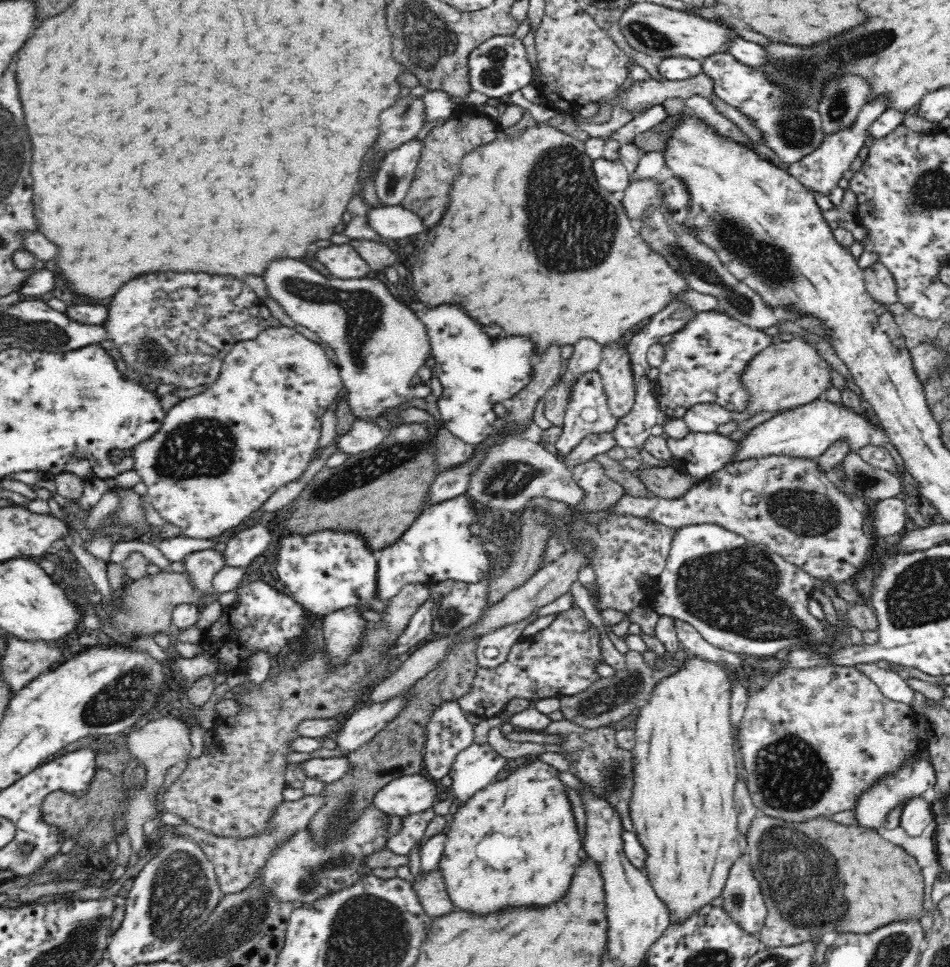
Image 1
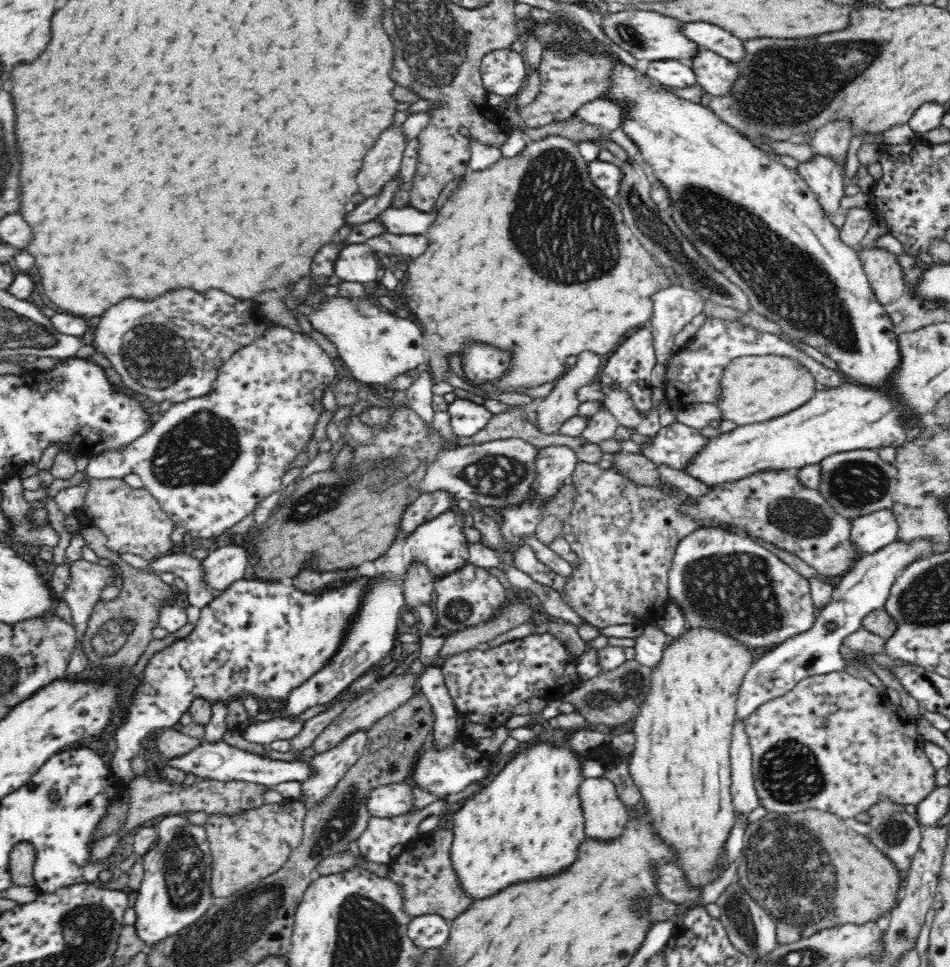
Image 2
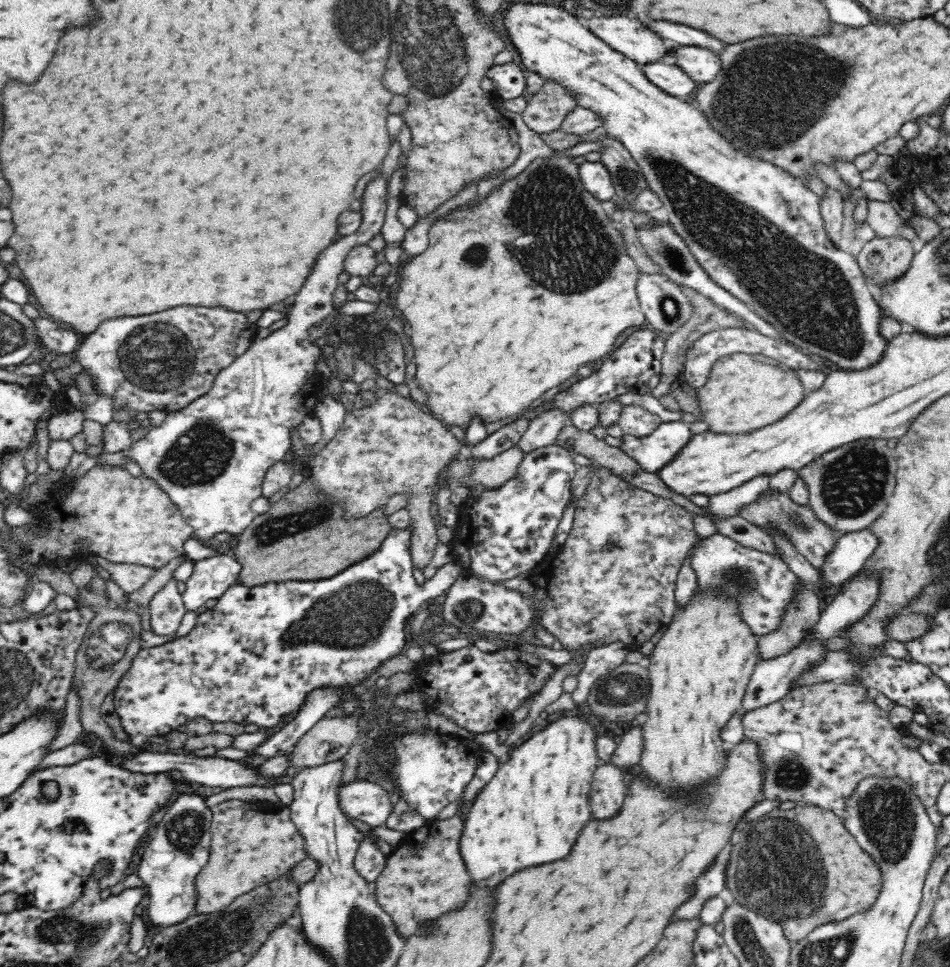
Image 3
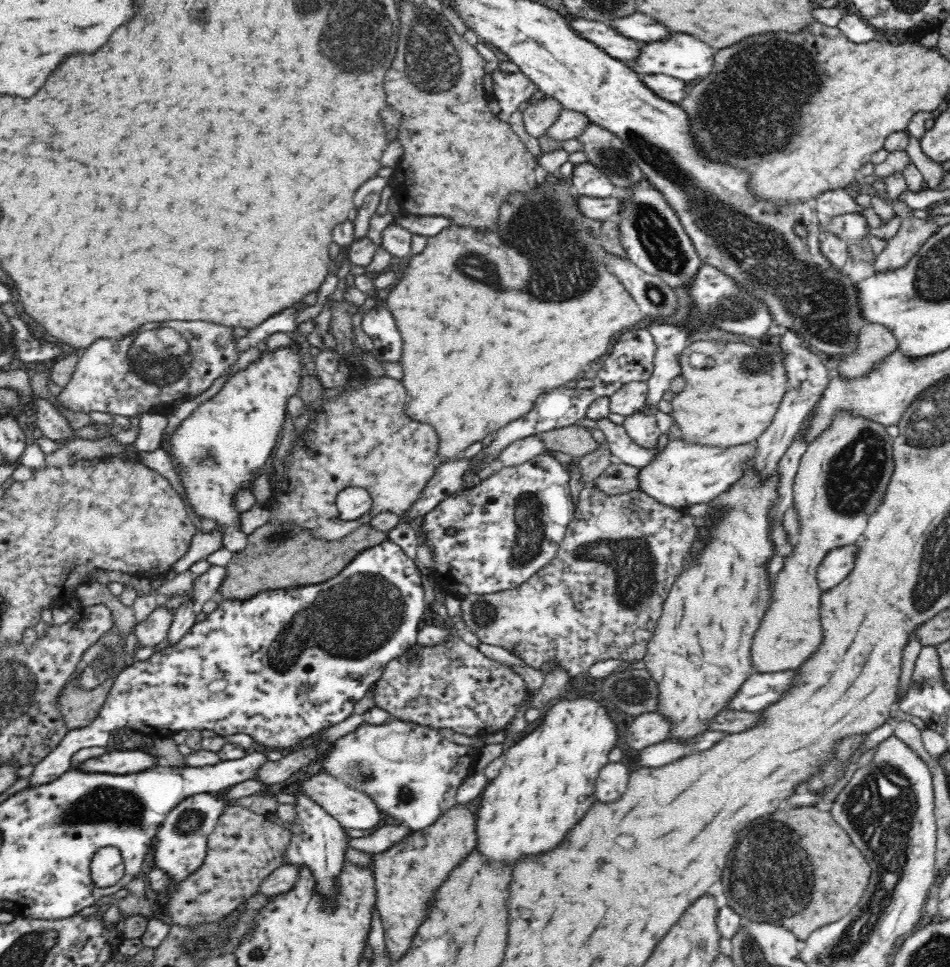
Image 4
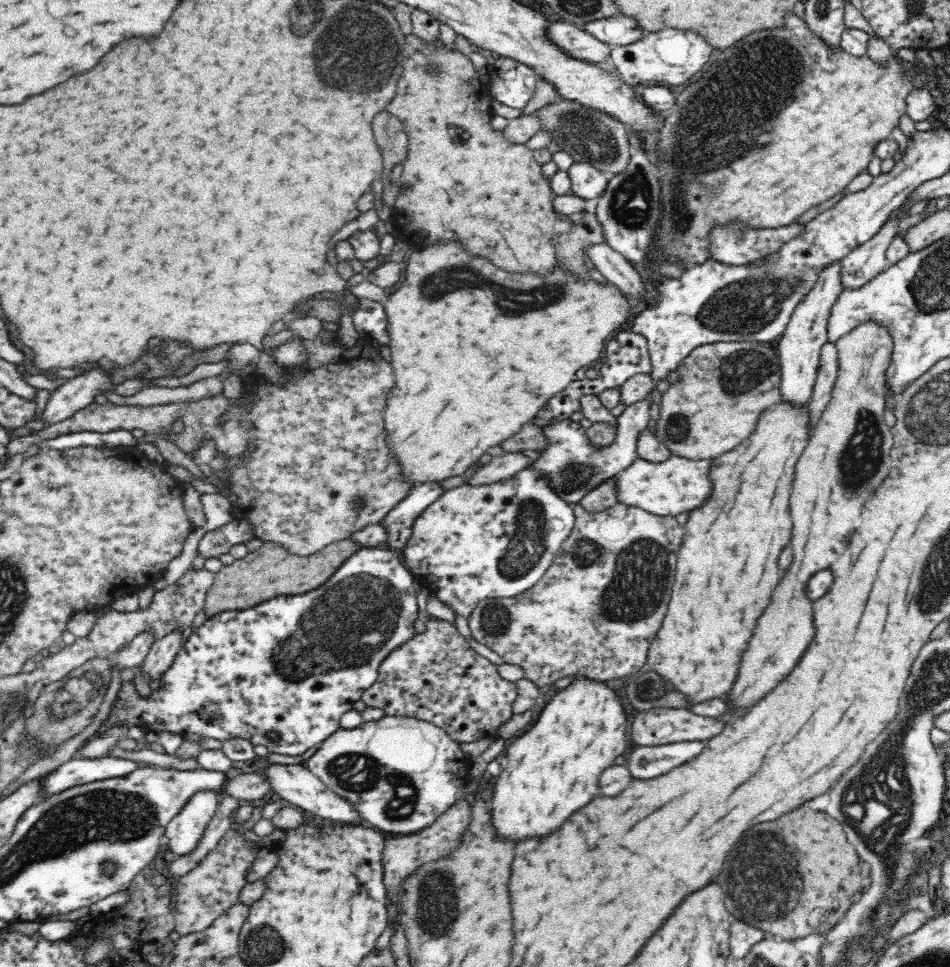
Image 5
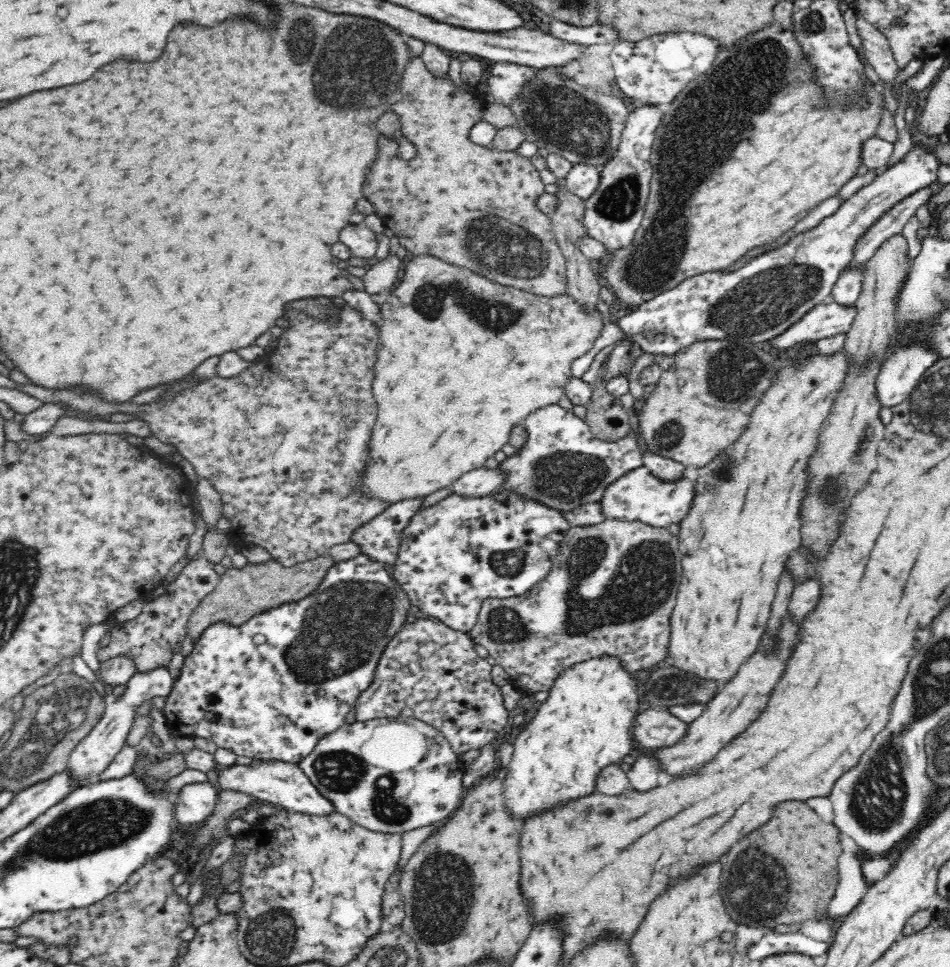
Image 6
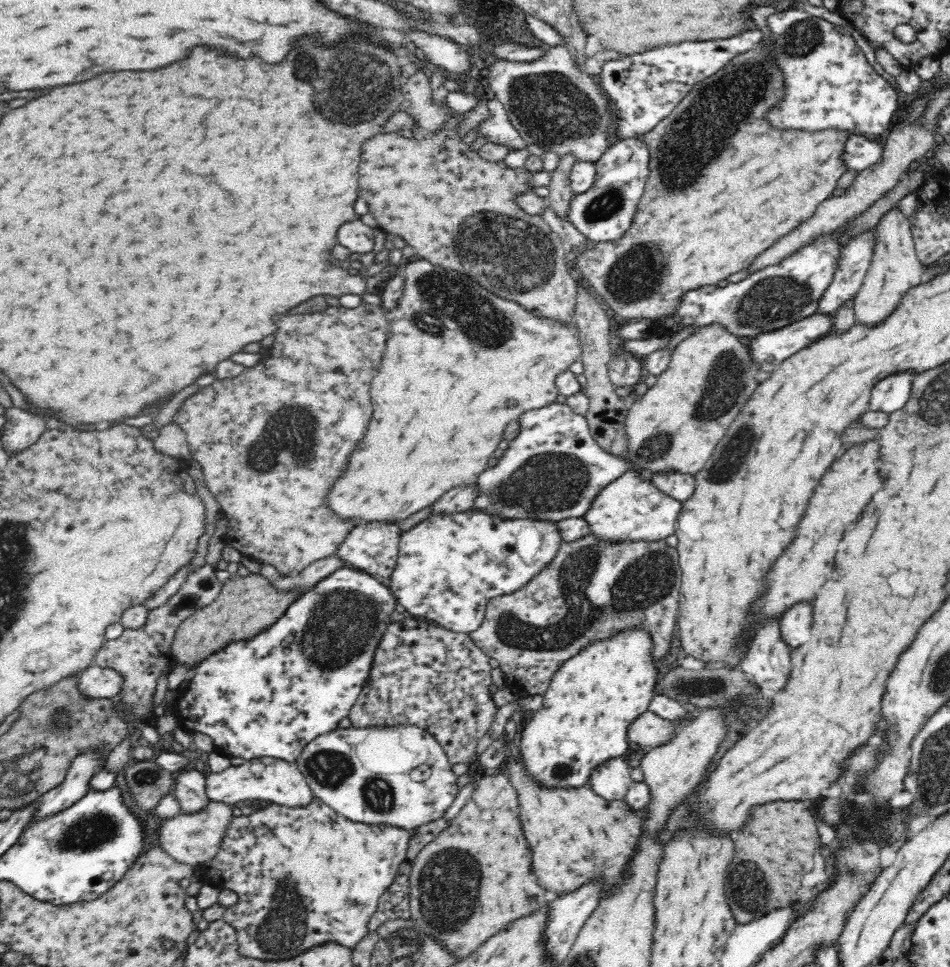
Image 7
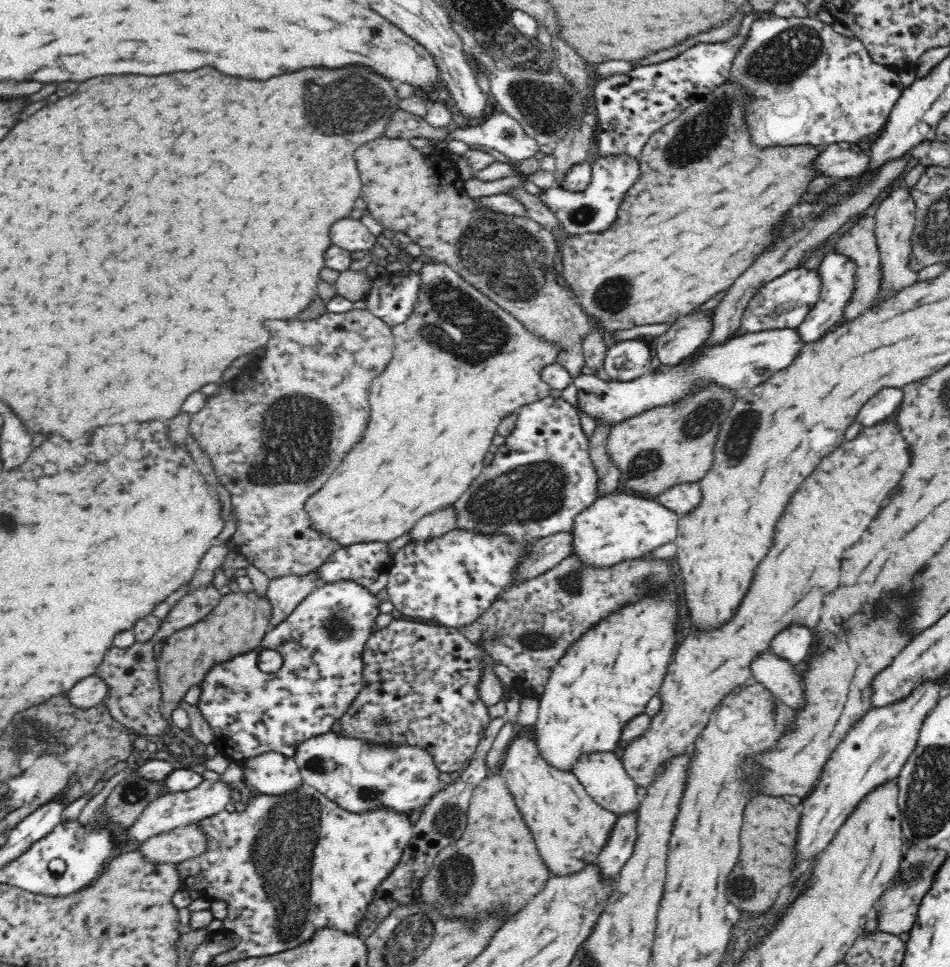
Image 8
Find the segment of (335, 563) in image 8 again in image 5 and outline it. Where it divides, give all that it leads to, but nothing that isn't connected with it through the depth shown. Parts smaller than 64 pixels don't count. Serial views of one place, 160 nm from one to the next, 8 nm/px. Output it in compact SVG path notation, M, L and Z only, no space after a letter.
M439 482L422 483L421 485L413 486L410 492L404 496L378 525L386 531L386 540L388 549L402 550L408 542L412 534L412 524L414 520L424 512L434 500L438 500L446 490L442 488Z

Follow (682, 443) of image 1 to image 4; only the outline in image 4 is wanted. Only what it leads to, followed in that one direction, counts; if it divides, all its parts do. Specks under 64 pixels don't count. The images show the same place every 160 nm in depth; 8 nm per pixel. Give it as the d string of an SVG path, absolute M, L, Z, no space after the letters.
M598 418L596 426L604 433L606 445L611 450L615 460L636 468L644 468L670 440L666 434L660 435L657 449L652 451L652 449L644 449L636 444L629 437L623 424L614 423L608 418Z

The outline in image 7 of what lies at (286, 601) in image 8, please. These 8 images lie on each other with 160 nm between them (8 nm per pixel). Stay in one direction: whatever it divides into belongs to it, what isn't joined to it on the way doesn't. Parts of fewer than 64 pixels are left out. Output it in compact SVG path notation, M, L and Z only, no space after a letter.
M334 553L290 575L280 574L274 566L262 563L261 575L278 591L294 593L298 598L339 568L342 568L342 559Z

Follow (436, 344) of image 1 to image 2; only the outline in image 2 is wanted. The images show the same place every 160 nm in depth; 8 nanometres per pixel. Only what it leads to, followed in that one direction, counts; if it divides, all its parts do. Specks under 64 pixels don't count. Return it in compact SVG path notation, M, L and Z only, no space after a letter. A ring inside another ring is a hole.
M472 344L464 354L465 378L471 384L488 384L502 376L504 370L508 370L508 364L508 352L484 344ZM460 397L446 404L444 408L450 414L454 434L462 437L478 434L488 424L491 417L482 404L460 399Z

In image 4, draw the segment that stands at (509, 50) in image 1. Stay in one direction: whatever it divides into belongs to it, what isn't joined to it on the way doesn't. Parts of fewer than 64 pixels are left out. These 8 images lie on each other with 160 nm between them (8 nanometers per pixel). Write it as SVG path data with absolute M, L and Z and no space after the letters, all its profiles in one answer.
M510 60L499 62L497 69L491 73L491 78L492 94L500 106L497 117L505 123L522 102L528 101L534 92L539 90L536 84Z

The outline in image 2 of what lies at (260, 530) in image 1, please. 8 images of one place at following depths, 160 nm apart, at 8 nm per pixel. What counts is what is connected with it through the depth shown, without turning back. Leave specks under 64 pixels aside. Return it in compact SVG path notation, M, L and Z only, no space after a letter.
M228 541L216 550L208 552L200 562L204 568L204 585L208 589L222 592L233 582L244 579L248 562L248 548Z

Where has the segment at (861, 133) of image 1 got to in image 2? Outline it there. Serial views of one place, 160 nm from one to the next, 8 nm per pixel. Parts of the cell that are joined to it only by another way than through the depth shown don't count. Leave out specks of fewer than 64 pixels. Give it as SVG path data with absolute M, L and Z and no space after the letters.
M815 154L814 160L800 164L797 172L808 183L824 212L829 215L842 211L841 201L846 187L843 166L830 158Z

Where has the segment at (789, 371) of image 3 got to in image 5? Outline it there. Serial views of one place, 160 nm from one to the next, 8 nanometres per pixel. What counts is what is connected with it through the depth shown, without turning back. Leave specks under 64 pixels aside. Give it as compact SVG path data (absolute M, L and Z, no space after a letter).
M717 342L695 348L676 368L678 378L661 394L654 437L672 455L715 459L751 435L759 416L781 400L780 370L772 348L754 342Z

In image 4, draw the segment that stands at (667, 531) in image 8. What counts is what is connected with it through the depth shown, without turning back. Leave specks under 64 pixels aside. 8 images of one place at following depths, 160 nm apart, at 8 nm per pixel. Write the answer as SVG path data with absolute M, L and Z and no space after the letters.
M682 439L668 440L644 468L638 468L636 489L665 507L680 510L693 504L708 505L742 476L742 466L754 458L756 450L755 443L720 448L696 445Z

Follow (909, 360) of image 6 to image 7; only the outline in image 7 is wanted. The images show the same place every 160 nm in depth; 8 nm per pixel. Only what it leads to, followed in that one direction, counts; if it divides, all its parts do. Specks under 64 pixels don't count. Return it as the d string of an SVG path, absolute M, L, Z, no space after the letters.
M898 373L883 378L872 389L868 409L876 412L901 410L911 397L911 382L916 374Z

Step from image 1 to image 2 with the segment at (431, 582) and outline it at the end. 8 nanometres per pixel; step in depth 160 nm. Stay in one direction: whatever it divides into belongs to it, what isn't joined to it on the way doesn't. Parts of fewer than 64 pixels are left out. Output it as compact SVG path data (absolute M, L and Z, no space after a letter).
M448 510L434 520L421 524L405 539L395 539L386 554L374 561L377 575L363 598L360 614L354 620L354 624L350 624L346 642L342 644L340 652L336 653L318 674L314 674L288 695L285 718L299 721L297 718L309 708L332 702L390 654L401 625L400 615L405 608L402 592L406 568L414 560L420 560L431 570L435 578L441 578L468 565L468 545L466 545L462 526L463 520L458 517L458 514Z

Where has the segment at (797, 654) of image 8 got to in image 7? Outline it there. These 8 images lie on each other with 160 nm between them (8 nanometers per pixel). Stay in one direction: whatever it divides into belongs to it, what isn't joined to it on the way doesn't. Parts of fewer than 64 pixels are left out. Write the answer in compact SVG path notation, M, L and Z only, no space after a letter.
M798 603L784 612L779 624L783 642L792 650L798 650L810 640L812 604Z

